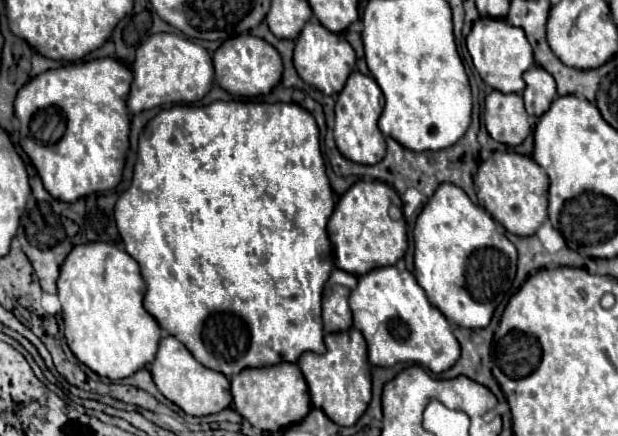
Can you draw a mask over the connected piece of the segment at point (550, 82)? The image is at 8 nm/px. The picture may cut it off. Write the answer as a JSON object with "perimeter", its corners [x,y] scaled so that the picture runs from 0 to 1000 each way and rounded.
{"perimeter":[[[862,151],[846,170],[846,183],[853,188],[853,202],[846,211],[853,261],[856,266],[882,261],[901,220],[898,179],[888,165],[882,165],[875,151]]]}

